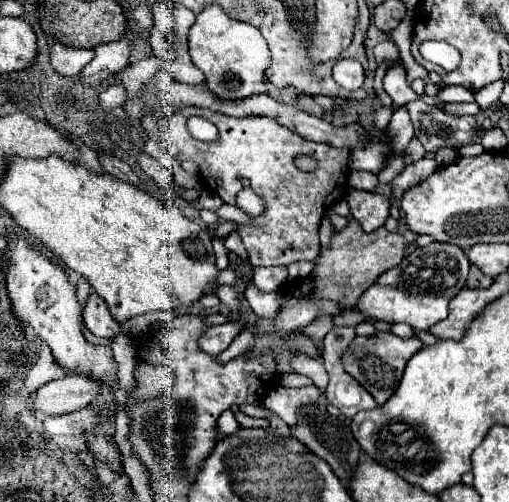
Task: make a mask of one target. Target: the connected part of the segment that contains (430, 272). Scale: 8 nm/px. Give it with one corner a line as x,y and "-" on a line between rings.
431,243
427,247
419,247
419,245
411,245
405,259
401,261
401,265
385,271
359,299
359,303
347,311
359,311
371,319
377,321
385,321
385,323
407,323
415,329
423,329
429,331
435,323
439,323
441,319
445,319
447,315
447,305
449,301
465,287
467,281
467,273
469,273
469,259
465,257
465,253
451,243

